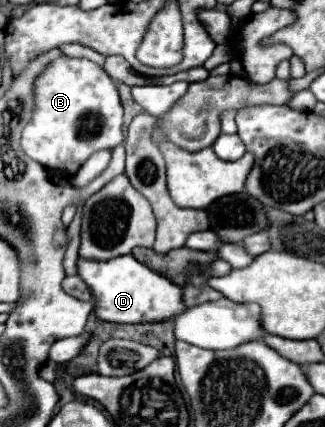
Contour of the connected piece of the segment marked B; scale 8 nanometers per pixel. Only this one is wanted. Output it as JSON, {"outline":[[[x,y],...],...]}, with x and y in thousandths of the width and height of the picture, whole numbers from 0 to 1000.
{"outline":[[[178,136],[111,187],[111,258],[98,281],[68,309],[68,351],[135,393],[228,412],[240,393],[302,351],[345,351],[375,337],[375,244],[363,230],[357,192],[320,159],[258,136]]]}

